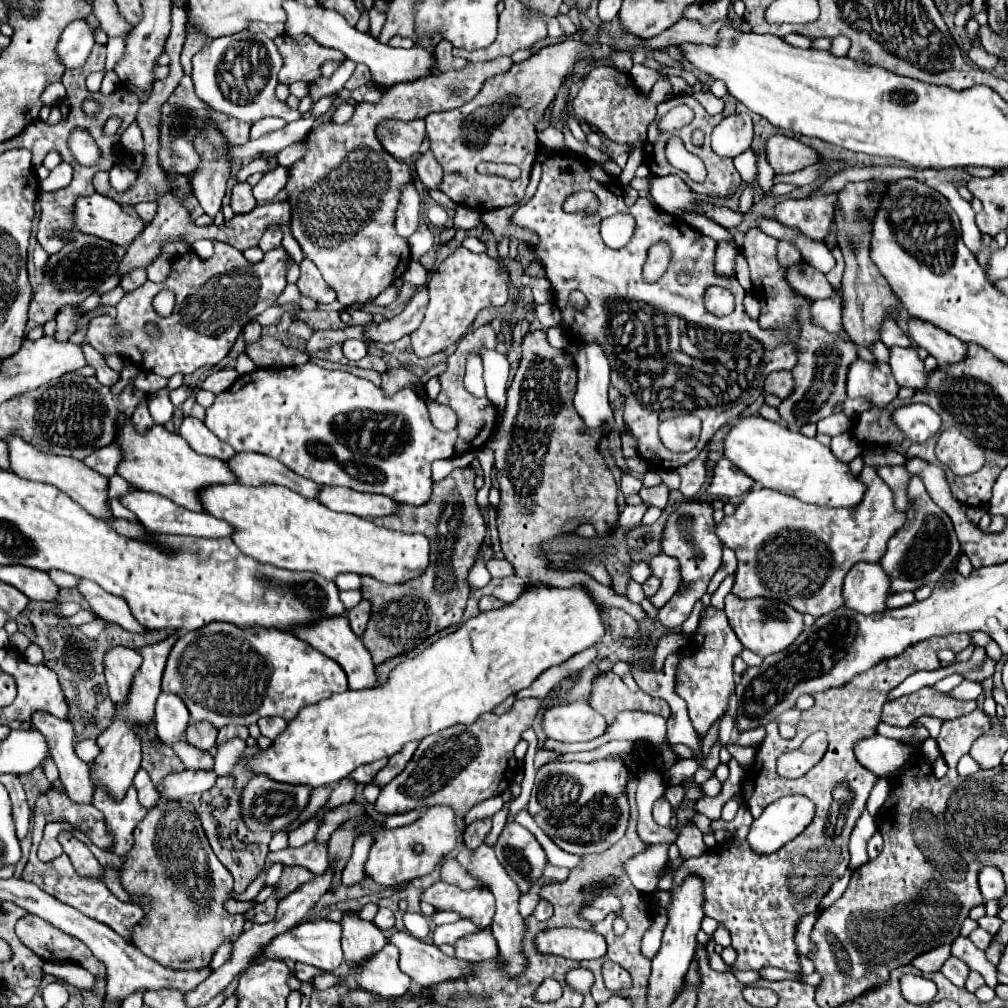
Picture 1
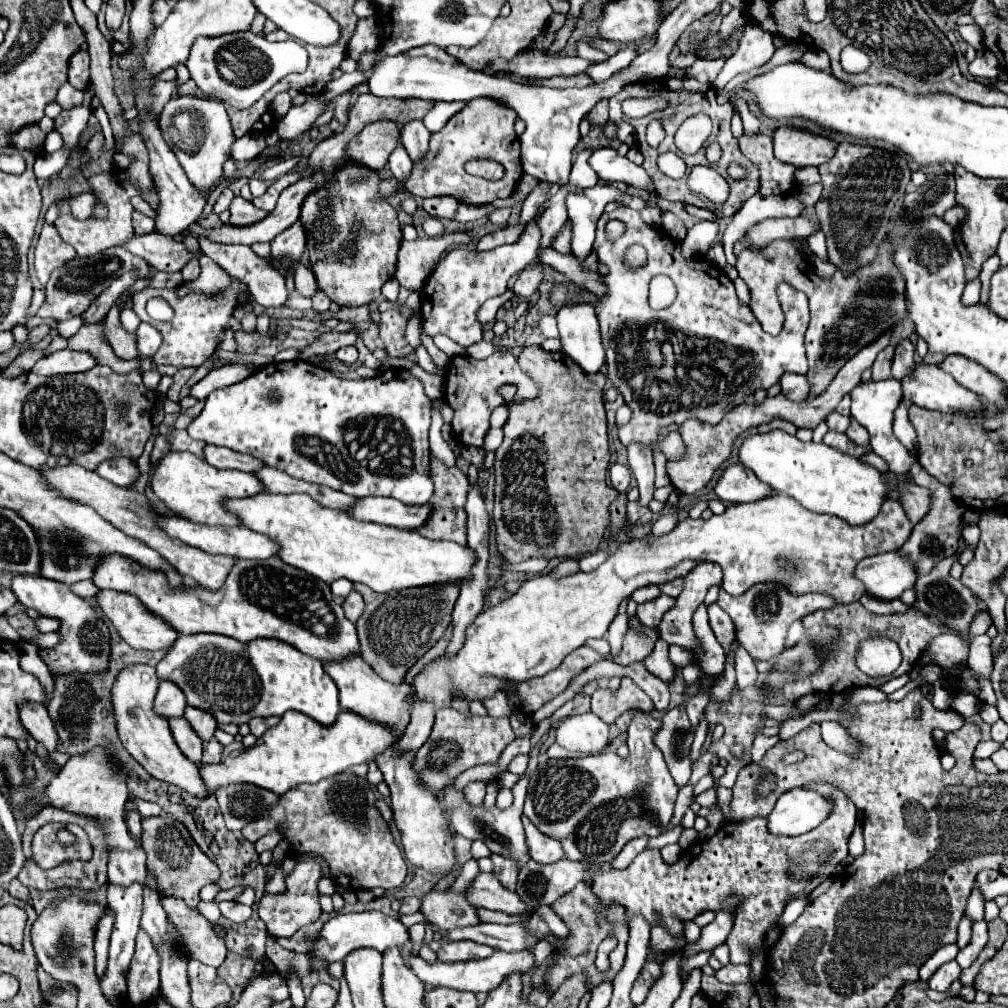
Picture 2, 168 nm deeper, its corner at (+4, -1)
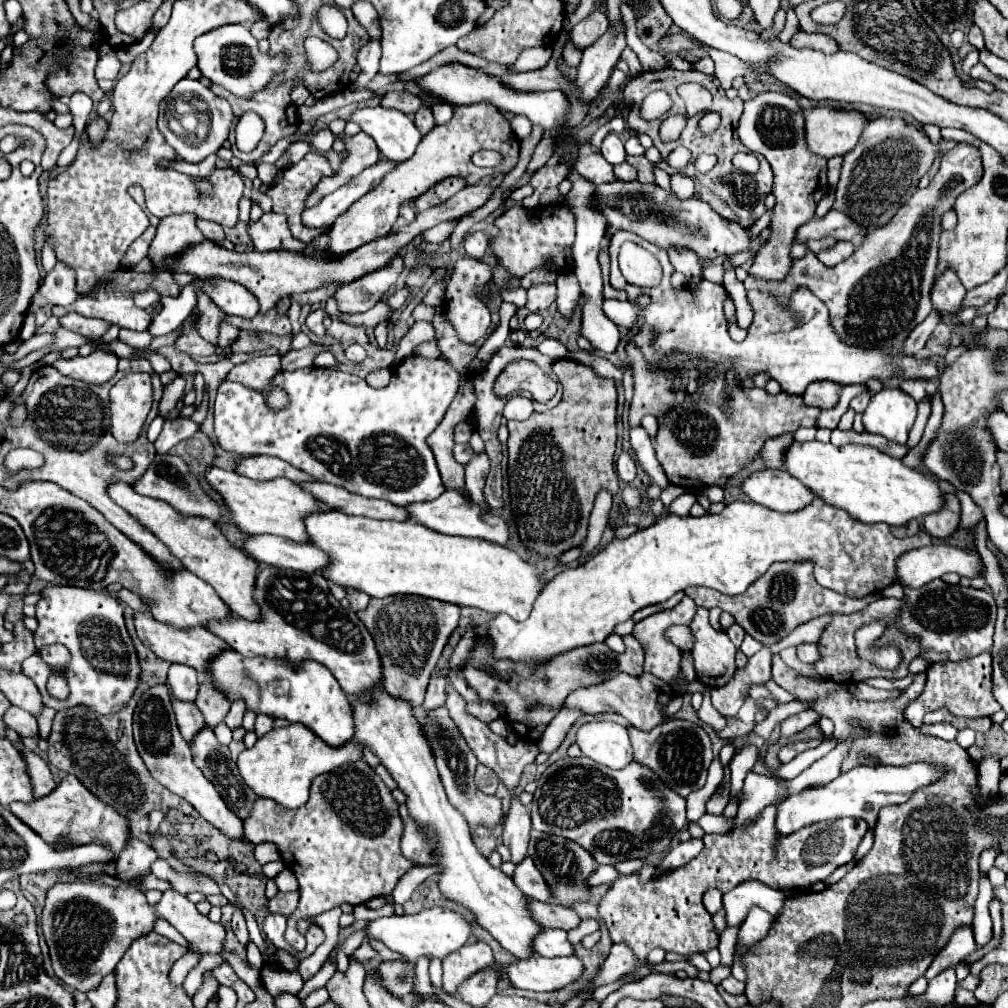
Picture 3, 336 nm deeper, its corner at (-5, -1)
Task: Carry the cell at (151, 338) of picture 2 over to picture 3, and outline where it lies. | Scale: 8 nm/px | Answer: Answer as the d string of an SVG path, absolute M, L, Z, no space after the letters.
M185 286L179 298L161 298L161 302L163 302L163 310L153 316L151 326L149 326L151 336L163 336L181 326L181 322L197 306L195 286Z

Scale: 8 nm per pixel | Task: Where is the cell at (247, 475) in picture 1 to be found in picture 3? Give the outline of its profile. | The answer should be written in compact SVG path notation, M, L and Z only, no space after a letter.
M303 482L299 484L305 492L313 494L313 498L331 508L331 510L341 510L347 514L355 516L367 516L367 518L379 518L379 520L407 520L407 512L401 506L395 506L385 500L375 500L375 498L365 498L353 492L347 492L341 486L333 486L327 482Z

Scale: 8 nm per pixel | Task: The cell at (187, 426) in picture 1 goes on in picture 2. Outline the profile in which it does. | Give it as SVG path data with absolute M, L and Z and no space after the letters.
M208 444L204 448L206 454L206 462L222 468L222 470L242 470L242 472L256 472L258 468L264 468L266 464L262 464L262 460L254 458L254 456L246 456L246 454L238 454L234 450L228 448L220 448L220 446L212 446Z

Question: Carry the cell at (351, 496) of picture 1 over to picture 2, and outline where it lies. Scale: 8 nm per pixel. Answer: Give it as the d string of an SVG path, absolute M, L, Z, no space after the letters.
M358 498L358 504L350 512L356 520L364 522L378 522L394 528L416 530L430 518L432 504L426 502L422 506L408 506L394 498Z

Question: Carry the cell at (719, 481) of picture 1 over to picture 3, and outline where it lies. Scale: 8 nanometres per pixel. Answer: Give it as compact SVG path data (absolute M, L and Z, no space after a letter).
M763 468L753 472L741 484L743 494L761 506L777 512L795 512L813 502L815 494L799 484L789 472L779 468Z

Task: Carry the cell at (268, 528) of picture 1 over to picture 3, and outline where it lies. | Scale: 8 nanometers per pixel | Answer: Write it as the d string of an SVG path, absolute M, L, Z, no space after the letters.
M339 510L313 512L303 520L303 524L309 542L321 548L329 556L329 564L323 568L321 574L333 584L367 592L373 598L385 598L393 594L415 594L415 596L453 602L459 606L483 608L493 614L507 612L515 620L525 620L531 612L539 588L543 588L543 582L539 580L535 568L525 560L521 560L519 554L515 554L505 546L481 538L445 536L413 520L403 520L403 522L373 520L373 518L343 514Z

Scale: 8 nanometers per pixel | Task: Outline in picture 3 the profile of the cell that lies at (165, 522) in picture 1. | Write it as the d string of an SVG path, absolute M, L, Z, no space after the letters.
M269 534L247 536L243 540L243 550L261 564L293 568L301 572L317 572L329 564L327 554L313 544L301 544Z

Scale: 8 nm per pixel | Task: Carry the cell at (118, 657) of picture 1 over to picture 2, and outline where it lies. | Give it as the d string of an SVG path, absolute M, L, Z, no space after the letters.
M138 664L138 666L128 666L120 672L120 676L112 688L112 704L114 704L120 740L122 740L124 748L130 752L130 756L150 776L164 780L168 784L174 784L192 796L206 798L210 794L206 792L206 784L200 778L198 766L192 760L186 760L186 756L176 746L172 734L170 734L170 728L168 728L168 720L154 712L154 696L156 696L158 684L160 684L160 680L152 666Z

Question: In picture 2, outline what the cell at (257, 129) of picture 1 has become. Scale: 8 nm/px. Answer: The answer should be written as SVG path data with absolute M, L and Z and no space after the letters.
M176 94L164 104L158 116L158 128L196 188L206 190L218 182L224 172L222 166L230 158L230 146L236 140L222 102Z

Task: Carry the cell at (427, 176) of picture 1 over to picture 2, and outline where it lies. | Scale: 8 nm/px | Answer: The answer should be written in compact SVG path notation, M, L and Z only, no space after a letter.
M414 120L414 122L400 126L400 138L412 162L420 162L428 150L428 140L430 140L430 132L422 124L422 120Z

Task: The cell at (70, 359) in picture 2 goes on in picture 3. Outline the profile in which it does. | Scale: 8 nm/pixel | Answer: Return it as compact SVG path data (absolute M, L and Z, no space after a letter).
M95 350L89 356L57 358L53 366L75 380L85 380L91 384L103 384L111 380L117 372L117 356L107 350Z

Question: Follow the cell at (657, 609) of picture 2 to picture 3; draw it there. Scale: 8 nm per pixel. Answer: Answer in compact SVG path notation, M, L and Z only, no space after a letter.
M685 596L675 608L663 610L663 612L657 612L657 614L651 614L651 616L643 618L641 622L635 624L635 630L633 630L633 636L635 636L635 638L643 644L643 648L645 648L645 666L643 666L643 672L653 674L653 676L665 680L667 684L677 684L683 692L689 692L689 694L693 694L693 692L703 692L703 690L707 690L707 688L705 688L705 686L691 686L691 682L685 682L685 680L683 680L683 676L681 676L681 664L679 664L679 662L681 662L681 650L675 648L675 644L671 644L669 640L665 640L665 638L663 638L663 632L665 632L669 626L673 626L673 624L689 624L691 618L695 616L695 608L697 608L697 604L695 604L689 596Z

